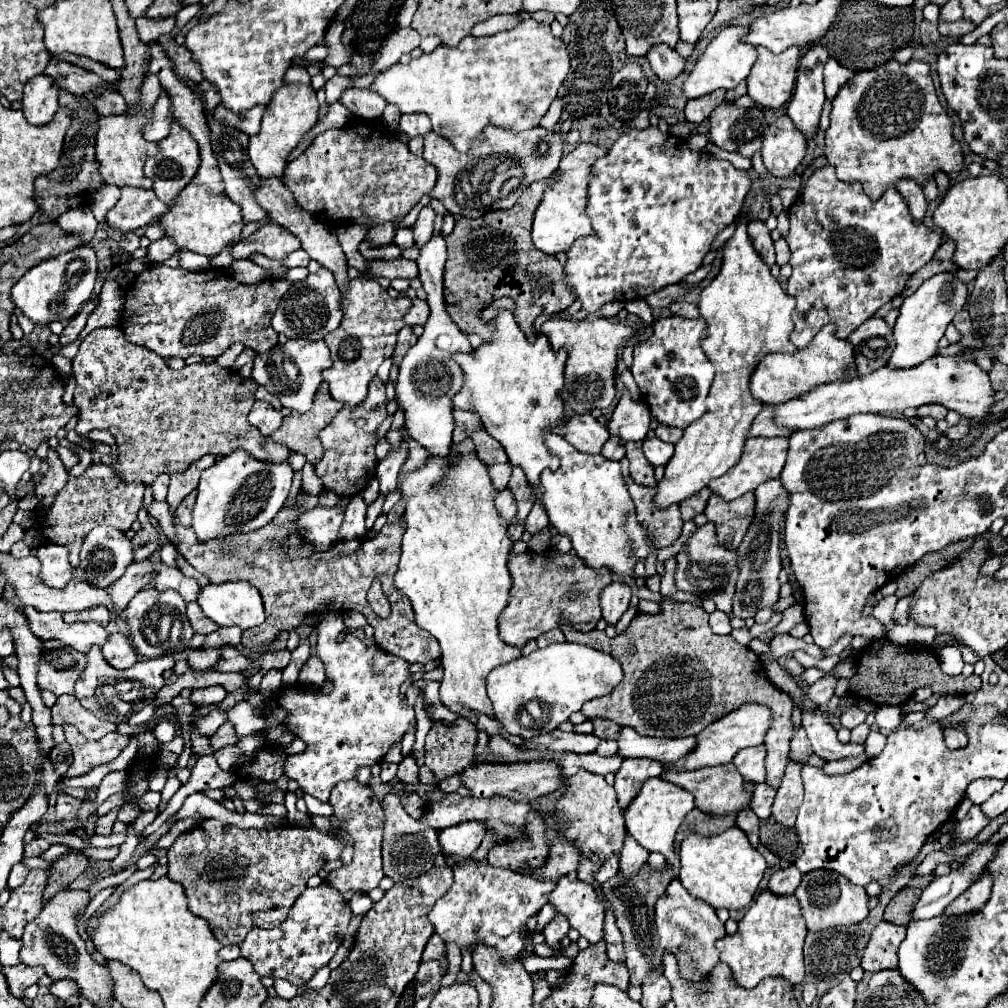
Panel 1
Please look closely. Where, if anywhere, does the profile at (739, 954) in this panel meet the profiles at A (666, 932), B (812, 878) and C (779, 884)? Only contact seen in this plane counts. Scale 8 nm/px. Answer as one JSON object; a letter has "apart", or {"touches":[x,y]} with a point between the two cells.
{"A":{"touches":[717,948]},"B":{"touches":[801,912]},"C":{"touches":[779,895]}}

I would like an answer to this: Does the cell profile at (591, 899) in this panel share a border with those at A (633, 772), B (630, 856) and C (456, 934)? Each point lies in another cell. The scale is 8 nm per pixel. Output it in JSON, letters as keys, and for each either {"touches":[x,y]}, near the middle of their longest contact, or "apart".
{"A":"apart","B":"apart","C":{"touches":[551,892]}}

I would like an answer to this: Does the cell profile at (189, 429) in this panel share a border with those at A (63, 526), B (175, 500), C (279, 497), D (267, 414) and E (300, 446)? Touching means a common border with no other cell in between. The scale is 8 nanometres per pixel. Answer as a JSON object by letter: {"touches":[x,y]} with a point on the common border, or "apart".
{"A":{"touches":[118,475]},"B":{"touches":[193,463]},"C":{"touches":[252,456]},"D":{"touches":[253,425]},"E":{"touches":[280,443]}}

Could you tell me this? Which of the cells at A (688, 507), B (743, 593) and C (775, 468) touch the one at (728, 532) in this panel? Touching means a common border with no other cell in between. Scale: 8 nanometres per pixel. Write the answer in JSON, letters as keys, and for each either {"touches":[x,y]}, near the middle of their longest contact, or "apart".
{"A":{"touches":[707,502]},"B":{"touches":[750,521]},"C":{"touches":[731,500]}}

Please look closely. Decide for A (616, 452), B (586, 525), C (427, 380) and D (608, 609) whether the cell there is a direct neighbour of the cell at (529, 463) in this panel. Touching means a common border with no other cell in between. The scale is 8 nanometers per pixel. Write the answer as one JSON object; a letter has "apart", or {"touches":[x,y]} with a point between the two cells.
{"A":"apart","B":{"touches":[551,453]},"C":{"touches":[462,373]},"D":"apart"}

